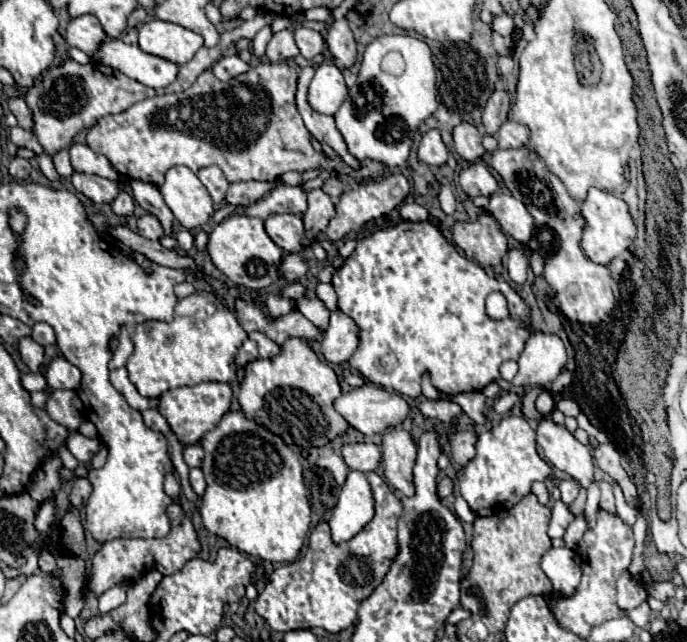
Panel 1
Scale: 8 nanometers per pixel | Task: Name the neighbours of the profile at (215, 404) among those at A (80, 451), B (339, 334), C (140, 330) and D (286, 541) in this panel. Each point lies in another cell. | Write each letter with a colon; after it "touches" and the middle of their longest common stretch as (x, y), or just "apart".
A: apart
B: apart
C: touches (194, 384)
D: touches (215, 425)

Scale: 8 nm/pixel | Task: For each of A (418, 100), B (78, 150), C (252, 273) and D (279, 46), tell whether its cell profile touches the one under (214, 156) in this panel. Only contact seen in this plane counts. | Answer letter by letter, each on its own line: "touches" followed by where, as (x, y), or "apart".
A: touches (375, 160)
B: touches (103, 156)
C: apart
D: touches (277, 62)

